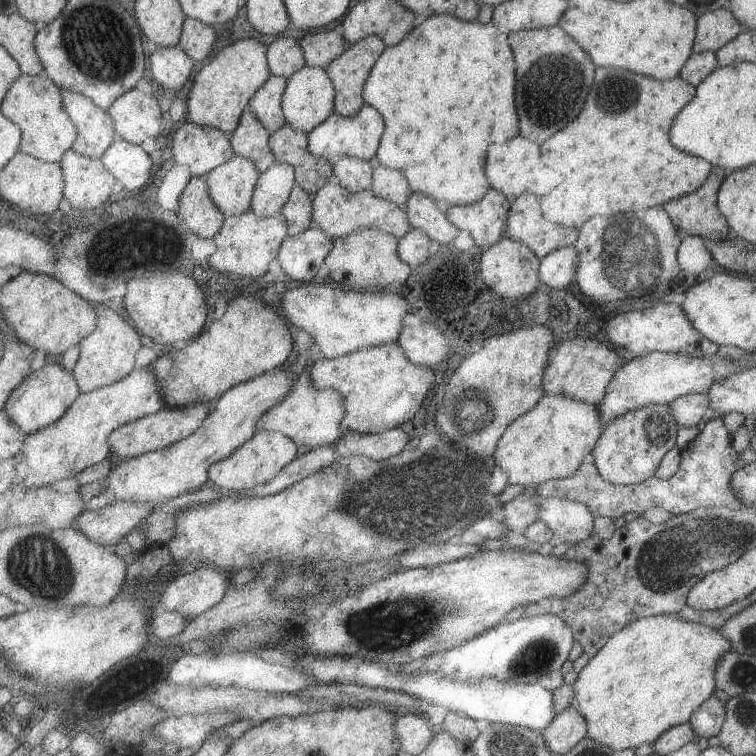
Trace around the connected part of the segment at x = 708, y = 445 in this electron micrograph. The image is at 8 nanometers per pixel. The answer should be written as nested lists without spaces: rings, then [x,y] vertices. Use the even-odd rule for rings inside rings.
[[[715,413],[713,418],[705,423],[703,430],[695,431],[689,444],[687,444],[687,448],[680,452],[678,468],[668,480],[649,477],[647,480],[634,485],[614,485],[599,476],[594,463],[589,458],[579,464],[579,468],[575,470],[575,474],[567,478],[553,479],[539,483],[535,488],[535,492],[541,497],[563,498],[579,502],[579,504],[587,506],[589,512],[591,512],[591,516],[607,516],[611,521],[614,521],[619,516],[622,517],[627,512],[641,515],[645,510],[654,506],[660,506],[671,515],[685,514],[698,508],[707,507],[725,507],[731,510],[737,510],[737,508],[743,508],[744,504],[741,504],[741,500],[733,496],[733,492],[729,488],[729,478],[742,465],[735,458],[735,451],[731,446],[731,442],[730,434],[726,431],[725,425],[723,424],[723,415]]]

